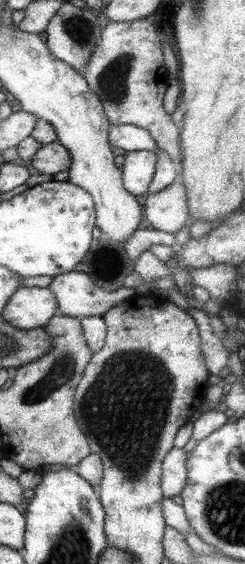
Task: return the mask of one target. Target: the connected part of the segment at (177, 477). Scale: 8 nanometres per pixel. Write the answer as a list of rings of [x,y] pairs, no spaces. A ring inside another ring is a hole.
[[[173,447],[163,460],[162,470],[161,487],[164,498],[178,496],[187,483],[187,452],[183,448]]]

